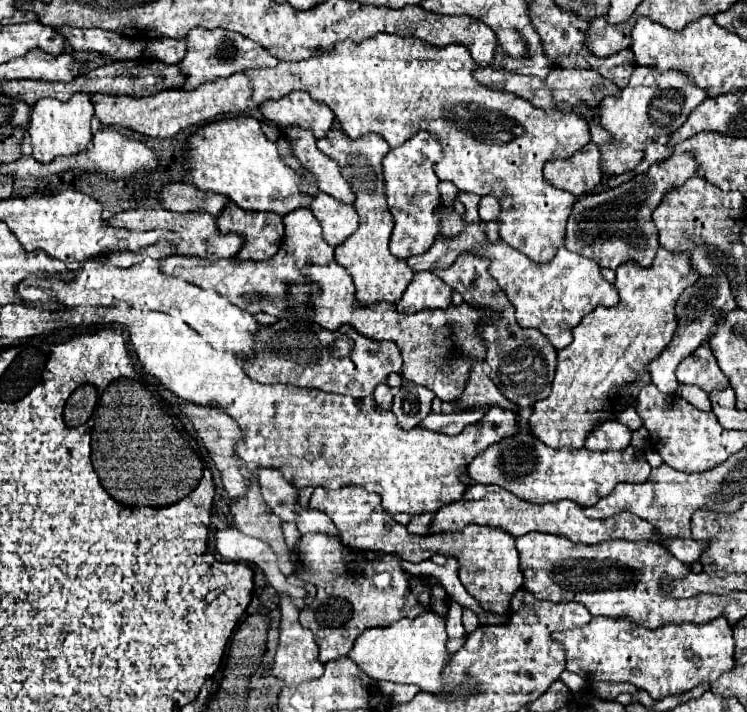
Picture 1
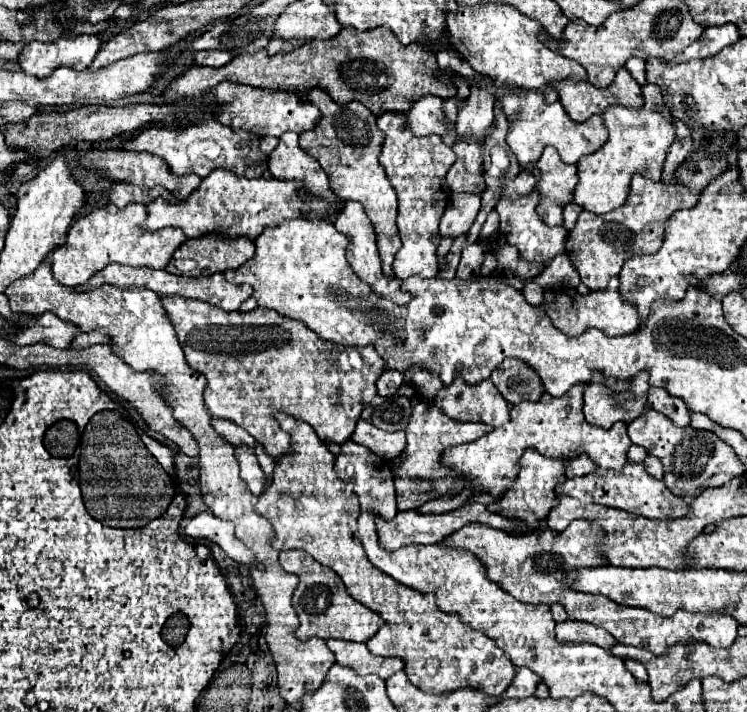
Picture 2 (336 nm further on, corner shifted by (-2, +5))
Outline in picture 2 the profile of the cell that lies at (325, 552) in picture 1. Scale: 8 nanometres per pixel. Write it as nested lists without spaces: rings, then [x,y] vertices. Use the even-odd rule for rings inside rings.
[[[288,549],[280,553],[280,565],[288,573],[296,573],[300,577],[300,583],[294,591],[292,605],[298,613],[300,627],[296,629],[296,637],[300,641],[306,641],[310,637],[322,637],[322,639],[346,639],[346,641],[362,641],[366,643],[370,637],[378,633],[378,629],[384,625],[384,619],[366,605],[354,601],[344,583],[338,583],[334,589],[334,571],[330,567],[320,565],[302,549]]]

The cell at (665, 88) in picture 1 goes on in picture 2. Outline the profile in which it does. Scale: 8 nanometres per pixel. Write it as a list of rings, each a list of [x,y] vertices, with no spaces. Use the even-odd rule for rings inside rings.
[[[646,83],[642,87],[644,107],[640,109],[624,109],[622,105],[610,105],[600,117],[604,127],[608,129],[608,141],[594,153],[584,155],[578,161],[578,185],[574,189],[574,201],[592,211],[592,213],[608,213],[620,207],[626,201],[630,179],[634,173],[650,175],[650,179],[660,179],[662,165],[666,161],[668,147],[674,141],[674,121],[664,117],[660,107],[666,107],[662,89],[654,83]]]

